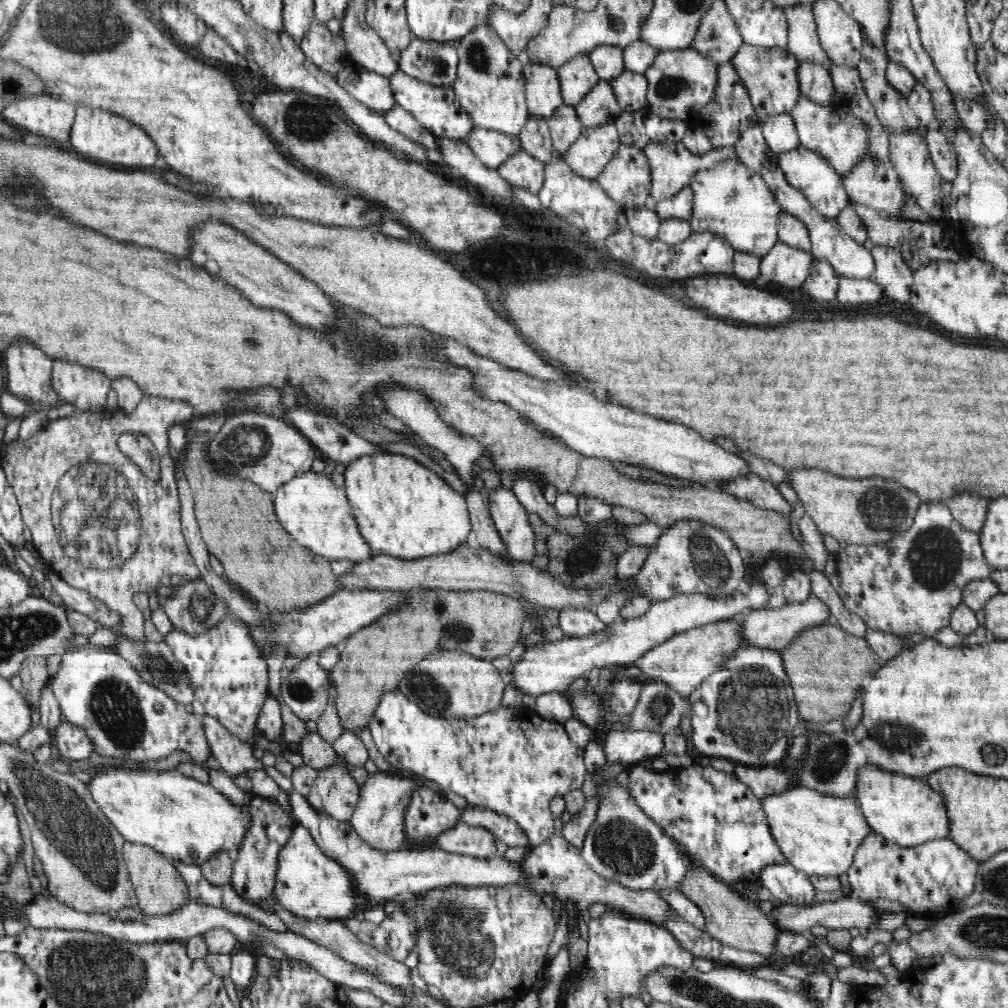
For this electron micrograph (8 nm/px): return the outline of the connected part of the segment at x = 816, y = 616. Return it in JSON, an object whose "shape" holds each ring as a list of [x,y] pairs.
{"shape":[[[810,593],[806,601],[800,604],[784,603],[782,606],[773,609],[760,609],[750,611],[748,614],[740,615],[744,622],[744,640],[749,647],[764,647],[780,652],[791,643],[791,640],[807,628],[816,625],[826,625],[824,622],[830,618],[831,610],[828,605]]]}

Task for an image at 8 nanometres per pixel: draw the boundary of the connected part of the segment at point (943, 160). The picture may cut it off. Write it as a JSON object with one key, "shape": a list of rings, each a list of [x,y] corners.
{"shape":[[[928,127],[926,145],[940,177],[953,182],[958,176],[957,154],[955,148],[950,147],[943,131],[940,131],[938,127]]]}

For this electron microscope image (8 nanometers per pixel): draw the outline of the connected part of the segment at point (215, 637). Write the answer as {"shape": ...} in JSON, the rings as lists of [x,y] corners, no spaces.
{"shape":[[[227,616],[212,629],[198,635],[173,628],[164,641],[170,646],[176,660],[184,665],[189,688],[192,688],[196,700],[203,704],[205,714],[220,721],[234,736],[254,748],[256,744],[253,740],[259,734],[257,716],[270,696],[270,674],[267,658],[255,645],[246,623],[236,616]]]}

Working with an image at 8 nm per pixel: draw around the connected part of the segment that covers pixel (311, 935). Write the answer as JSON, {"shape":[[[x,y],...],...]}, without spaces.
{"shape":[[[274,894],[273,896],[270,896],[270,900],[268,900],[268,902],[272,901],[273,904],[270,905],[270,908],[275,908],[274,913],[279,914],[279,918],[287,925],[290,932],[305,936],[306,938],[329,948],[340,958],[354,963],[356,966],[363,968],[368,972],[372,971],[372,974],[376,975],[383,984],[388,984],[395,988],[405,988],[405,990],[414,988],[412,980],[410,979],[410,968],[404,965],[404,963],[394,960],[391,956],[376,950],[373,946],[358,940],[358,937],[352,935],[352,933],[346,929],[343,920],[319,919],[318,921],[308,921],[294,916],[292,913],[282,911],[282,909],[277,906],[277,902],[274,901]]]}

